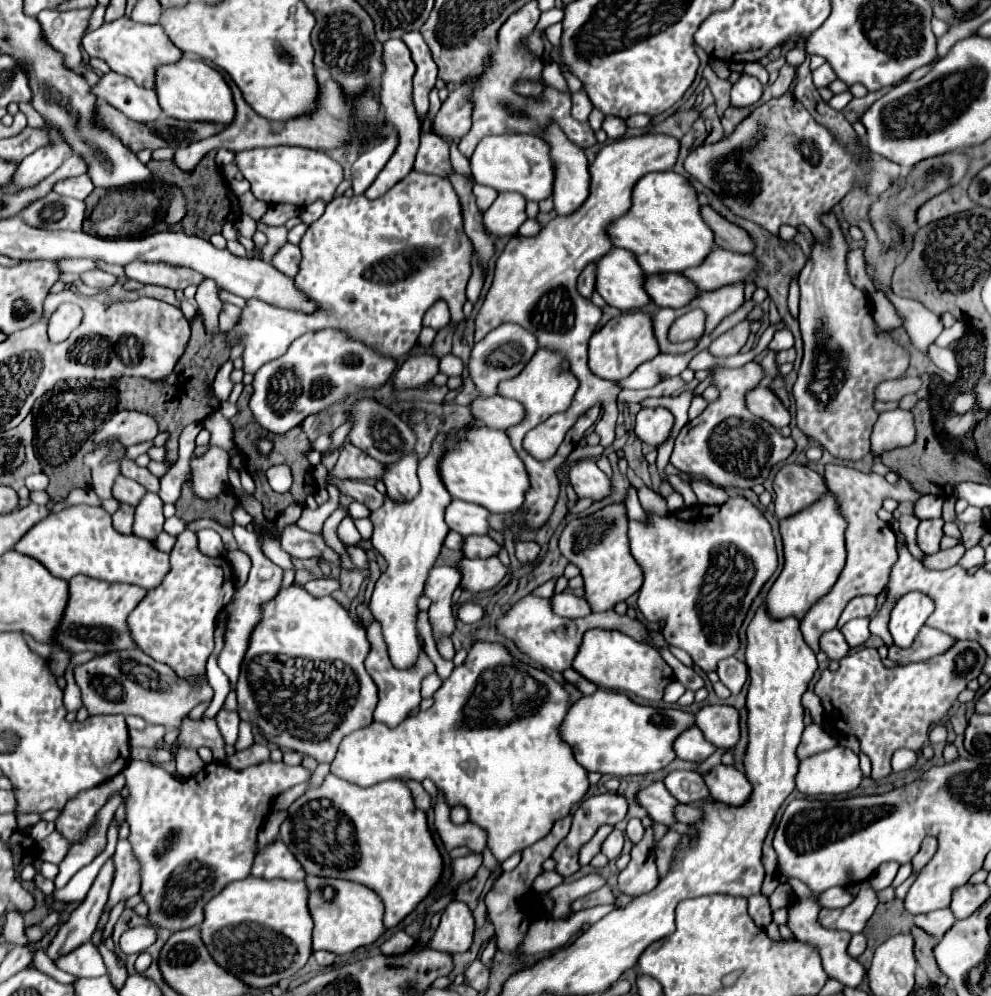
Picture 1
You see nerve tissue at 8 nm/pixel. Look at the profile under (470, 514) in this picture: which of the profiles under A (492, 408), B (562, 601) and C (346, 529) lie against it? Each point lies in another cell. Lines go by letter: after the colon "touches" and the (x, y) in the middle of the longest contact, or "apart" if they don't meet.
A: apart
B: apart
C: apart

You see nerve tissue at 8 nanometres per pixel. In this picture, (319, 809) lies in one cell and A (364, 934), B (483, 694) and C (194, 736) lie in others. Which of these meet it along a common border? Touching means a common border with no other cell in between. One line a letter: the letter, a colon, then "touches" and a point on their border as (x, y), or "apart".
A: touches (361, 884)
B: touches (361, 785)
C: apart

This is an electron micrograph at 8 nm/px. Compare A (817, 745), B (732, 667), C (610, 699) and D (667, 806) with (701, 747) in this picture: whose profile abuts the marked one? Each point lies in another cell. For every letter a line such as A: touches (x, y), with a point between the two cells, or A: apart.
A: apart
B: apart
C: touches (679, 737)
D: apart

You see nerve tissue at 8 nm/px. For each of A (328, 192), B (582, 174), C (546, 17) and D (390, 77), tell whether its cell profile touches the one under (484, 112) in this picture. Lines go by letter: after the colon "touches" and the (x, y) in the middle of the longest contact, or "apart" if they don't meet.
A: apart
B: touches (563, 132)
C: touches (538, 20)
D: apart

